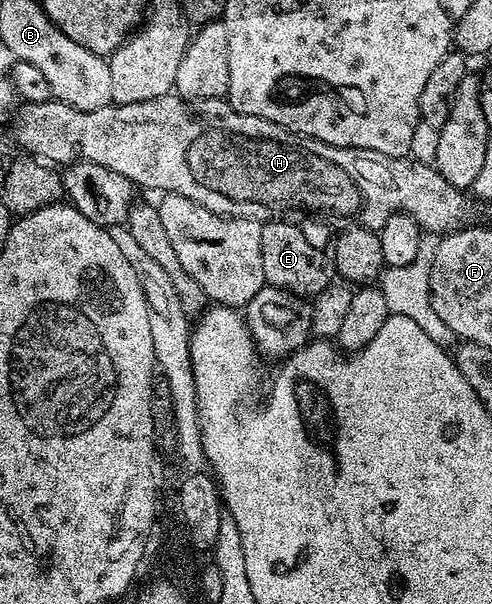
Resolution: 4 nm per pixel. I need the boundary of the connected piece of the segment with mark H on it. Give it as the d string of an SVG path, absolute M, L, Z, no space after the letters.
M170 92L159 96L155 100L118 102L95 108L94 111L81 111L79 108L71 107L56 100L50 100L43 104L26 102L16 111L16 120L17 142L25 149L22 151L28 152L46 163L90 162L91 164L103 164L103 168L111 168L111 172L120 172L123 176L127 176L127 180L131 180L134 187L141 189L142 186L145 190L161 190L160 192L165 194L187 196L187 200L195 200L195 204L203 204L203 208L207 208L216 214L223 214L226 218L253 218L255 221L264 224L278 220L293 220L296 219L296 214L309 213L318 214L325 222L345 222L341 224L356 224L365 226L369 230L380 231L381 226L387 224L389 217L393 214L402 213L415 219L421 225L422 231L434 230L437 236L441 236L446 232L462 229L470 221L468 218L473 214L473 206L469 203L470 195L464 190L447 184L447 180L443 180L443 176L437 170L436 165L417 162L416 159L410 156L404 158L383 156L383 152L371 152L370 150L351 148L350 146L332 146L314 138L304 138L301 134L293 134L291 131L283 129L282 126L275 124L271 120L263 120L259 116L240 114L238 110L229 106L225 98L188 102L185 98L178 98L176 93Z

